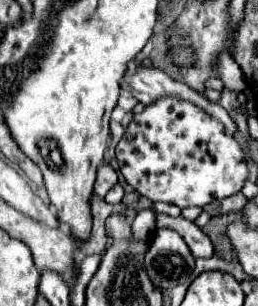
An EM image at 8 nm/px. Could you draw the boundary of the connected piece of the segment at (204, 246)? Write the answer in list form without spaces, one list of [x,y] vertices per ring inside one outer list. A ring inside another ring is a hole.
[[[155,213],[155,223],[157,223],[157,229],[177,231],[185,239],[185,243],[189,245],[193,257],[211,257],[213,255],[211,239],[193,221],[185,219],[183,215],[169,217],[169,215],[163,215],[163,213]]]

